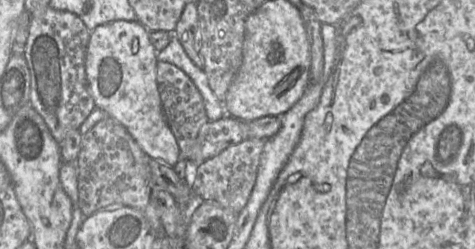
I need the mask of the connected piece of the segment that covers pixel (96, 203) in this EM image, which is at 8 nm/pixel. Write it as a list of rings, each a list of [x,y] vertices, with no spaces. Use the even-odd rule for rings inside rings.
[[[107,116],[82,136],[81,150],[76,160],[78,180],[78,207],[85,217],[99,210],[118,207],[138,209],[151,228],[156,231],[162,225],[155,202],[152,199],[151,159],[130,135],[127,129],[113,117]]]

